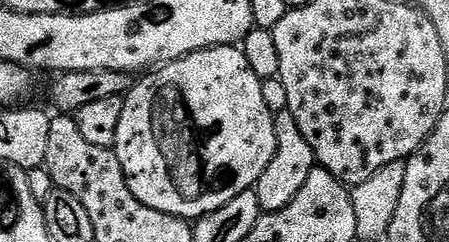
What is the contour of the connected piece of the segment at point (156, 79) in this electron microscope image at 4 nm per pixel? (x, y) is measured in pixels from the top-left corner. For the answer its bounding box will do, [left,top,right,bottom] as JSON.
[114,45,277,219]

